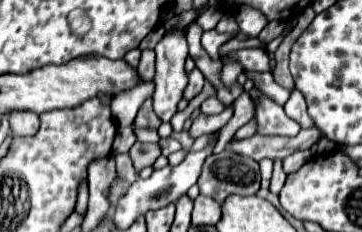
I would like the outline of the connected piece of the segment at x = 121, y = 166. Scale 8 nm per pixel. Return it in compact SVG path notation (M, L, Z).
M128 153L114 154L117 177L132 184L139 176L133 166L132 160Z

